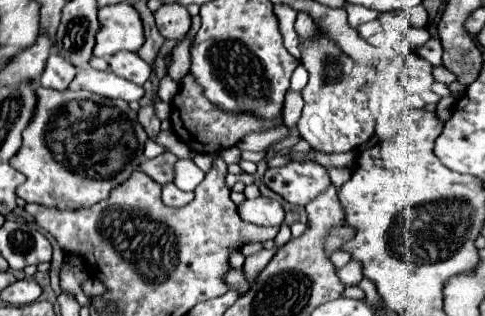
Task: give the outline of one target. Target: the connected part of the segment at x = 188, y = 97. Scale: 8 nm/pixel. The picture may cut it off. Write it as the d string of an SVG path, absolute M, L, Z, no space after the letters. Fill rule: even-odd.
M186 74L180 82L180 90L172 100L172 112L170 112L172 130L178 136L182 144L186 144L196 154L216 154L220 150L236 146L244 136L252 132L264 132L268 128L282 126L282 116L276 120L262 120L252 114L228 114L224 110L218 110L204 94L202 88L198 88L198 82L194 82L192 74Z

